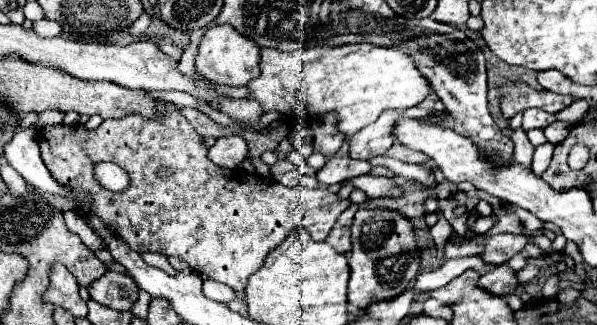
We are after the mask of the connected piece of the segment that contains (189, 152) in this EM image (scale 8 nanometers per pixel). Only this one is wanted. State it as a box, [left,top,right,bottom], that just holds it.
[38,102,350,292]

